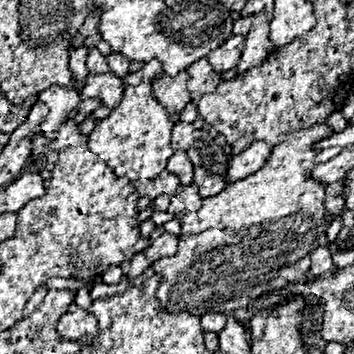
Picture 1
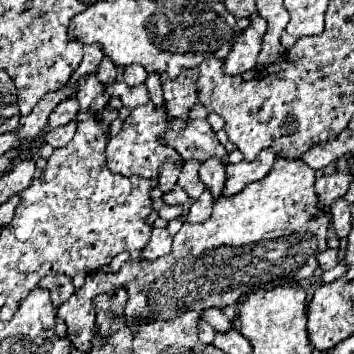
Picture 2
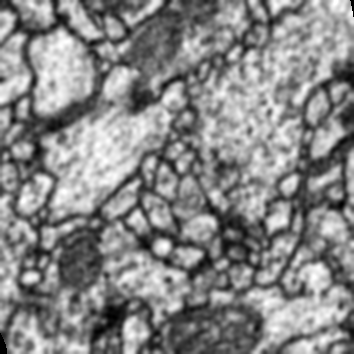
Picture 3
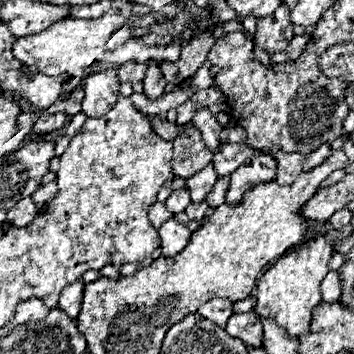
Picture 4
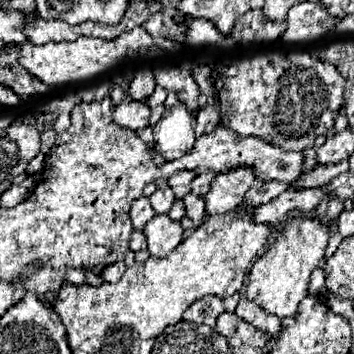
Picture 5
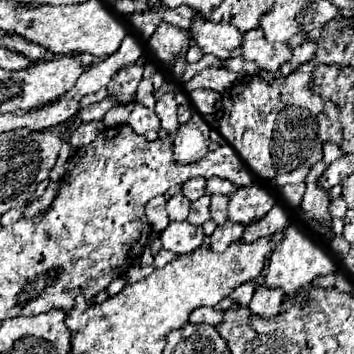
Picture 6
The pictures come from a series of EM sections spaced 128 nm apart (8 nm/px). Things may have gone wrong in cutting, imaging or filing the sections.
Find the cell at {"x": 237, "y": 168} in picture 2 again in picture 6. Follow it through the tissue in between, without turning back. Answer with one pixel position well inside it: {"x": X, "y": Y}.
{"x": 250, "y": 203}

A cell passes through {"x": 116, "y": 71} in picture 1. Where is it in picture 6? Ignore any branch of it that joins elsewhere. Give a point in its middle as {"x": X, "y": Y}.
{"x": 166, "y": 107}

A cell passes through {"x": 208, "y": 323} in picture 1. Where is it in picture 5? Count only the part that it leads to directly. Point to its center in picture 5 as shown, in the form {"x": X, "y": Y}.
{"x": 316, "y": 331}

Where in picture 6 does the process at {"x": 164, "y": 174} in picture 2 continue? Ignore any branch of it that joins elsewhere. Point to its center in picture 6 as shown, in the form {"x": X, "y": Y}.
{"x": 192, "y": 142}

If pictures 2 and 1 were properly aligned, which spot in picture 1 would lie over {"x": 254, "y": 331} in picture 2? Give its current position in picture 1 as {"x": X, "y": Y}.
{"x": 262, "y": 337}

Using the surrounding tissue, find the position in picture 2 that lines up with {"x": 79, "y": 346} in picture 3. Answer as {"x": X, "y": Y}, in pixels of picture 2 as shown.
{"x": 311, "y": 42}

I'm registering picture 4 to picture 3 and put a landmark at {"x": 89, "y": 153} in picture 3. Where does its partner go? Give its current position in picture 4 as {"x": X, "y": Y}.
{"x": 275, "y": 222}

